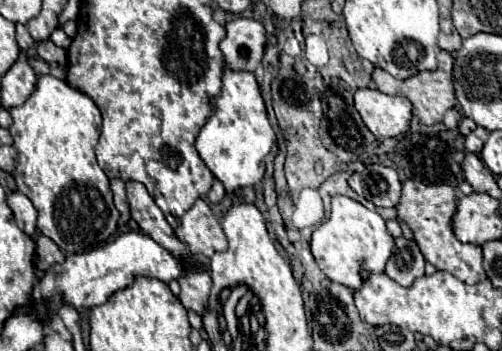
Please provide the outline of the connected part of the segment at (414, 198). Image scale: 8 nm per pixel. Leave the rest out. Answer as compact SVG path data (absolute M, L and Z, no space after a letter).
M406 180L402 188L402 198L398 208L398 218L408 224L412 230L424 258L434 264L438 270L450 272L452 276L460 278L462 282L476 284L486 280L486 272L482 268L482 248L472 246L472 244L462 244L456 242L456 236L452 234L452 214L456 210L456 190L442 184L442 186L432 186L432 184L422 184L416 180Z

